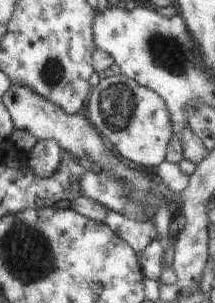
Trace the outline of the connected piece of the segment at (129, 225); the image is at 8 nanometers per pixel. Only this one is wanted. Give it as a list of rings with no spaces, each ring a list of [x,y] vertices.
[[[109,211],[105,224],[137,252],[143,252],[152,241],[156,240],[156,226],[154,222],[137,222],[129,220],[122,214]]]

